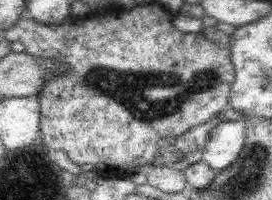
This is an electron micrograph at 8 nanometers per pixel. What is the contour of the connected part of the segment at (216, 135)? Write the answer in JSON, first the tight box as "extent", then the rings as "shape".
{"extent":[202,120,246,174],"shape":[[[242,120],[219,123],[210,130],[202,161],[216,174],[225,170],[239,158],[245,139],[246,124]]]}

